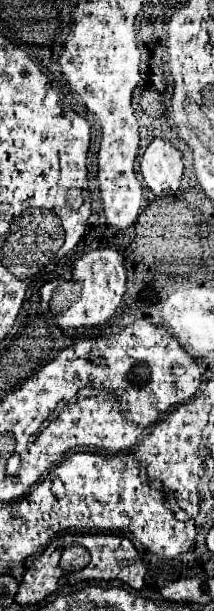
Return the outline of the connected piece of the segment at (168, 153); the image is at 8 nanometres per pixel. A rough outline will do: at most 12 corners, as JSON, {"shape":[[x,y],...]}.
{"shape":[[153,139],[141,175],[155,195],[179,191],[181,153]]}

